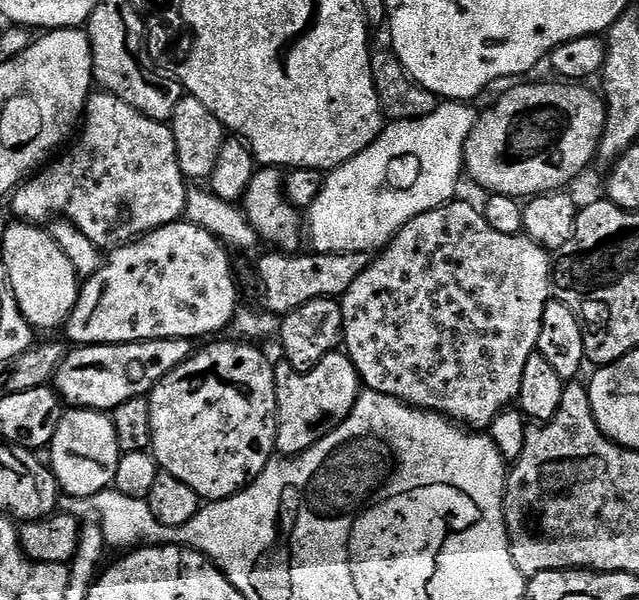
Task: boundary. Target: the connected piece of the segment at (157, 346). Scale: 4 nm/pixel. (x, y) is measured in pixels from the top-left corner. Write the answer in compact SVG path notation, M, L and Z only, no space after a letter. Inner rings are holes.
M187 338L79 346L70 349L65 361L59 364L52 385L61 395L62 403L70 407L112 412L126 400L146 397L159 384L159 380L163 380L163 376L183 364L194 352L194 343Z

